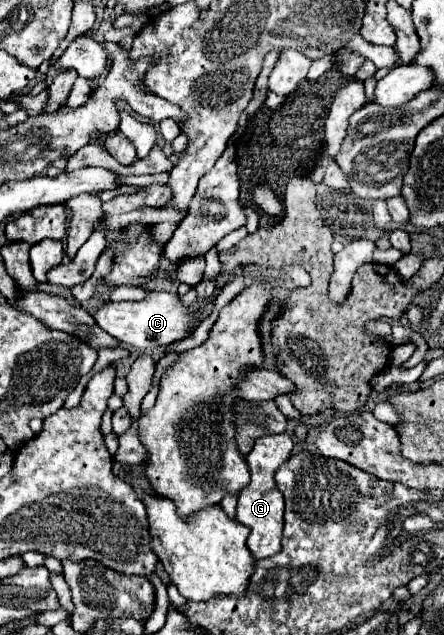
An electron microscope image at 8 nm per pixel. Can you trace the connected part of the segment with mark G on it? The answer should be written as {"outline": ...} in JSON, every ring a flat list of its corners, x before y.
{"outline":[[276,434,276,436,262,436,252,452,246,456,252,480,250,484,240,492,238,496,238,508,236,508,236,518,240,524,250,528,248,536,248,548,256,560,270,558,276,552,282,550,280,540,282,540,282,514,284,514,284,496,276,486,274,472,290,458,294,448,294,442,288,434]]}

